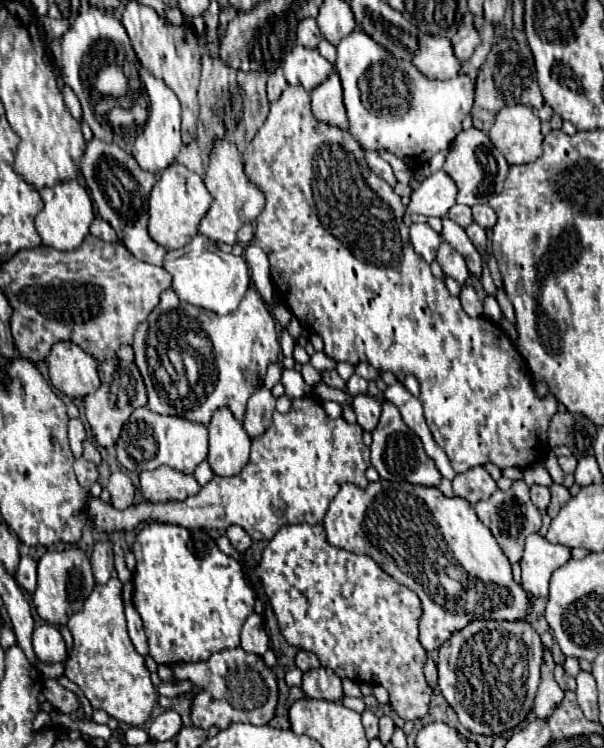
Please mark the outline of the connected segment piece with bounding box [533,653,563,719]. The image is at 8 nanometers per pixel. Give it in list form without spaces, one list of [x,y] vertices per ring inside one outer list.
[[[545,653],[545,665],[543,665],[543,681],[539,687],[539,693],[535,697],[533,713],[539,719],[549,719],[555,707],[563,701],[563,689],[553,679],[553,657],[551,653]]]

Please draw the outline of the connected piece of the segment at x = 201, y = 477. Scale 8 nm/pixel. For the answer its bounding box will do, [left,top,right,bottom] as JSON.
[193,461,213,485]

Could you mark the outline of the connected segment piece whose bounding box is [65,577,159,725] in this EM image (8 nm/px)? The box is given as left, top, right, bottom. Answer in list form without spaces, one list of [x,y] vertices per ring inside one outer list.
[[[111,577],[107,585],[95,585],[83,611],[75,613],[67,627],[75,645],[71,657],[67,659],[65,677],[81,687],[93,709],[103,709],[127,725],[143,725],[149,719],[159,695],[149,679],[143,657],[133,649],[133,643],[127,635],[121,581]]]

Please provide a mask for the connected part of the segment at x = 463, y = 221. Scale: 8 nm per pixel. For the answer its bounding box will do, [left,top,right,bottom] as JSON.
[447,205,473,227]

